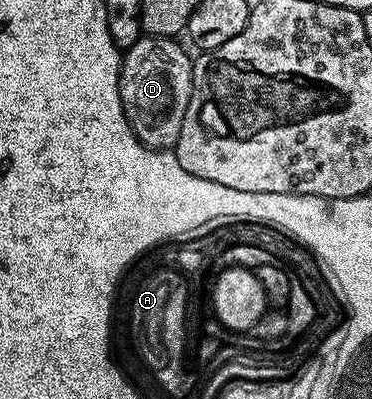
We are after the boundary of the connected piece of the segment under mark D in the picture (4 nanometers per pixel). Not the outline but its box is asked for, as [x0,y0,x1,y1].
[119,35,193,150]

